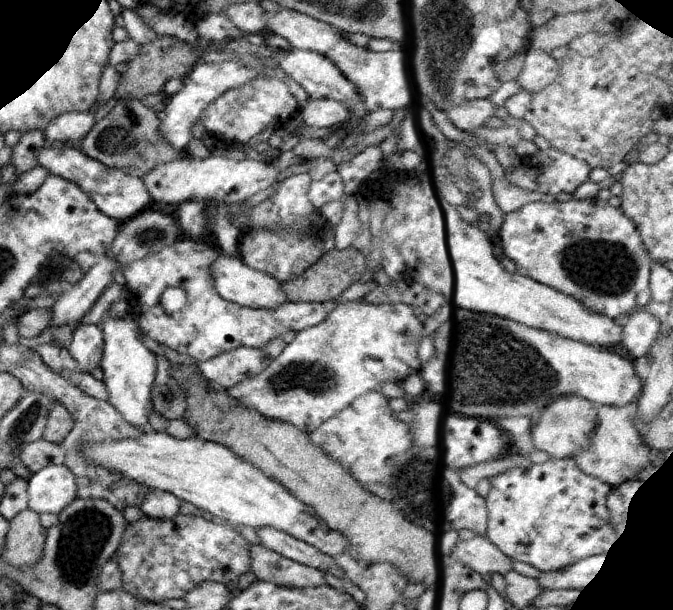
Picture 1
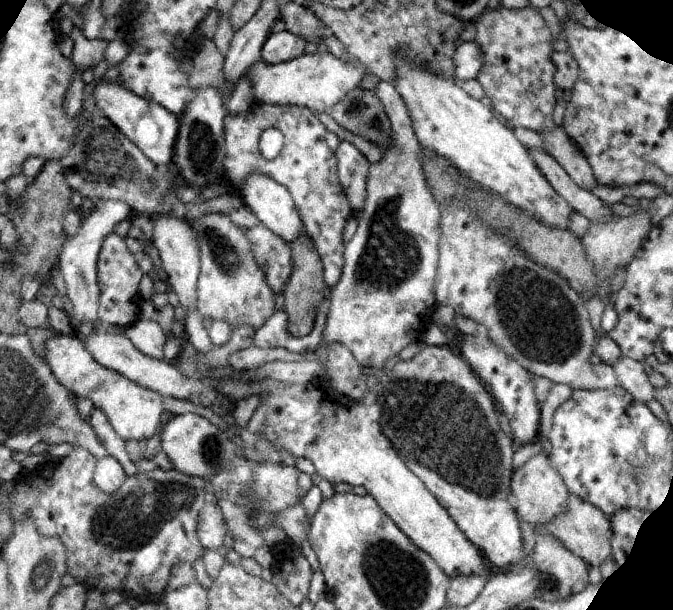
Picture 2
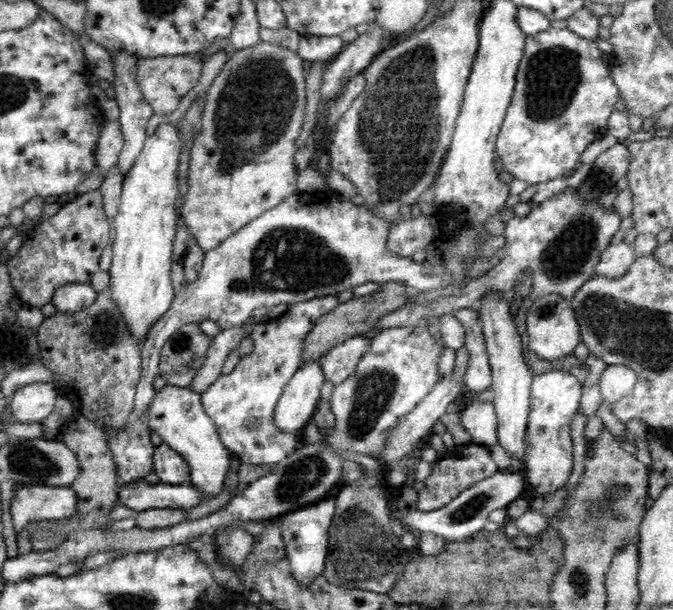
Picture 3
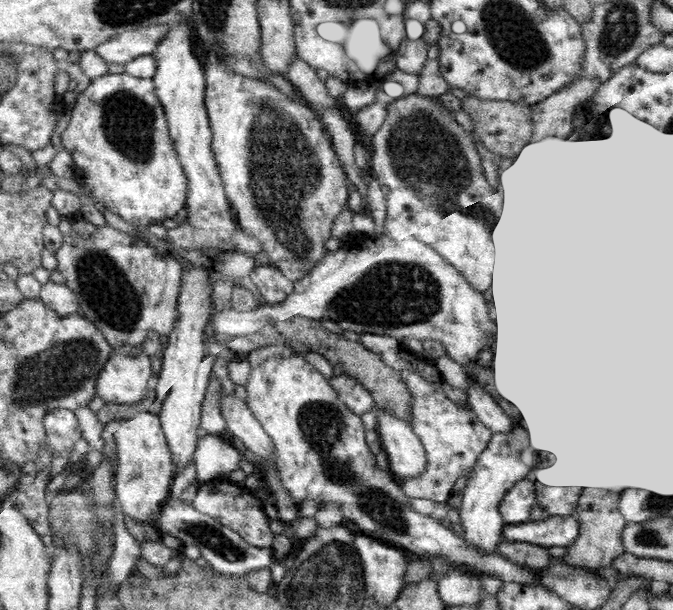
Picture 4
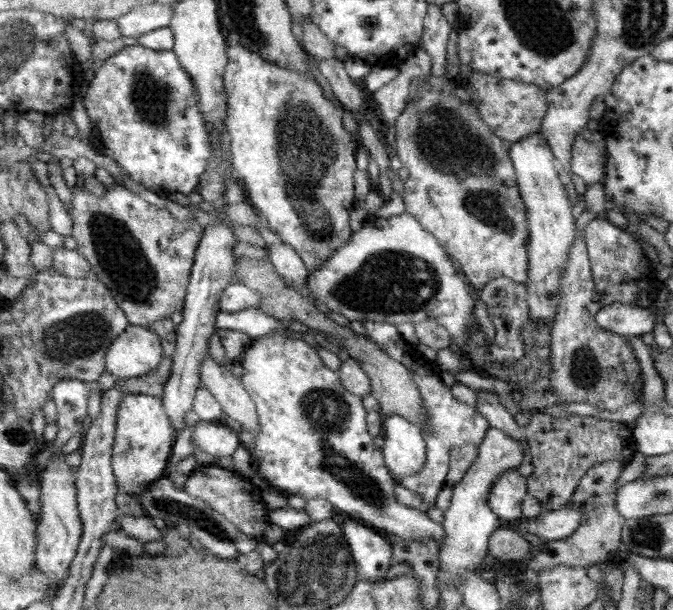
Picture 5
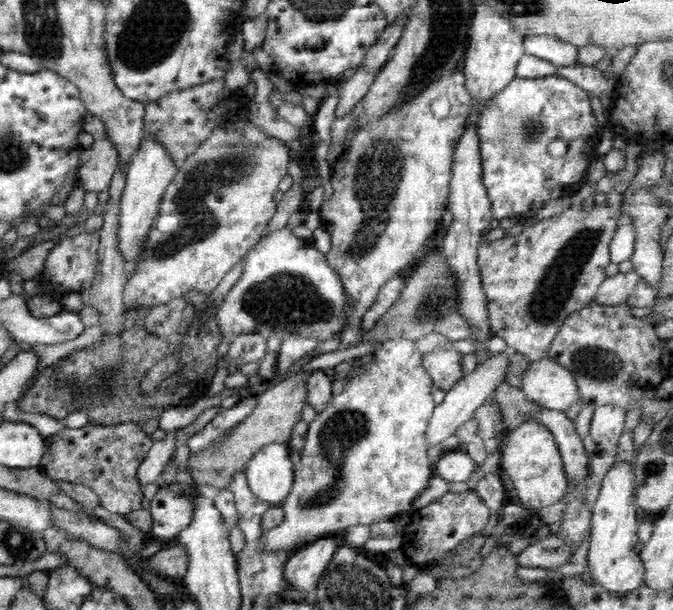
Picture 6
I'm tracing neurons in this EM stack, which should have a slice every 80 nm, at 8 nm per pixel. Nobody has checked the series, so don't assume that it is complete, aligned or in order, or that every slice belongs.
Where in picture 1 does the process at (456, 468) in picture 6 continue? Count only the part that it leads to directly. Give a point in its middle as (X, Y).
(318, 113)

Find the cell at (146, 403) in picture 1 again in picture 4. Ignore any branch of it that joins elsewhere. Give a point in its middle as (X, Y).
(511, 455)

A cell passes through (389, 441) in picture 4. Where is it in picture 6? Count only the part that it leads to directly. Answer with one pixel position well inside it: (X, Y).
(267, 474)

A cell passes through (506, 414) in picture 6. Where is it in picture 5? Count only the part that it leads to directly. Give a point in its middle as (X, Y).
(153, 384)

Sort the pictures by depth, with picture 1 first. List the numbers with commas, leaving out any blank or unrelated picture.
1, 2, 3, 4, 5, 6

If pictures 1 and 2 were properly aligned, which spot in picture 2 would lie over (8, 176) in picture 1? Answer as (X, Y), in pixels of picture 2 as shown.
(98, 34)

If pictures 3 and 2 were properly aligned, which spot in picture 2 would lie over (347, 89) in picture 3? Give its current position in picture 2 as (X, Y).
(501, 403)

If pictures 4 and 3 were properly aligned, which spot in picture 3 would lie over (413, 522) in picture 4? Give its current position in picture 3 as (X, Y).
(277, 485)

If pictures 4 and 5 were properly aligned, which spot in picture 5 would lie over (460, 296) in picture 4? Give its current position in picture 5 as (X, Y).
(461, 288)

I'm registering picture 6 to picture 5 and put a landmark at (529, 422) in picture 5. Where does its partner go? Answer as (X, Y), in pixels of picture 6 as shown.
(147, 438)

